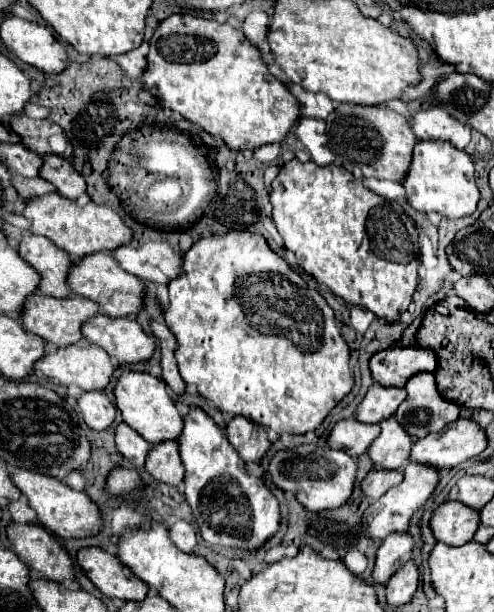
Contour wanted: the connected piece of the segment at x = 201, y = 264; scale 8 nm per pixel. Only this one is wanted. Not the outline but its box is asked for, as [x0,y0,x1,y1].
[164,230,354,434]

